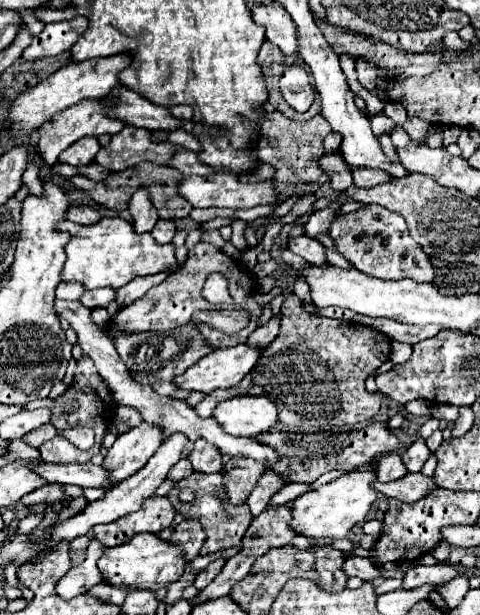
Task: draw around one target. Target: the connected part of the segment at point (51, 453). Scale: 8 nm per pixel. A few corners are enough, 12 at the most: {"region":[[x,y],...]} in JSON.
{"region":[[105,429],[95,431],[95,445],[77,449],[65,437],[39,447],[49,463],[87,463],[99,453]]}

